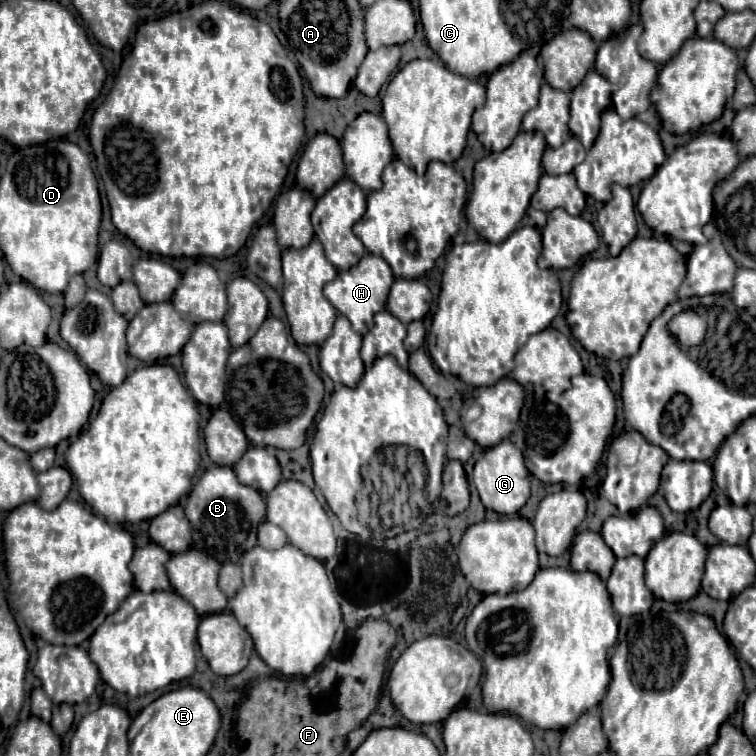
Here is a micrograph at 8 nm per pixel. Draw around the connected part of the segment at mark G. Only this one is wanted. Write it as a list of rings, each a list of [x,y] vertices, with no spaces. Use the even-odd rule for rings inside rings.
[[[510,440],[488,448],[484,456],[474,464],[474,484],[482,504],[498,514],[514,516],[530,498],[530,472],[524,466],[522,452]]]

